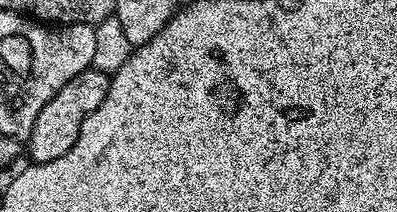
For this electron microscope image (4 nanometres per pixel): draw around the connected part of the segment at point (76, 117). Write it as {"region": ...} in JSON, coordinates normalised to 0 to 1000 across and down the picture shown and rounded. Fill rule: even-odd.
{"region":[[[234,316],[202,335],[191,373],[161,392],[161,410],[151,410],[151,429],[131,448],[121,486],[111,486],[111,524],[91,542],[91,599],[81,599],[71,651],[73,755],[98,778],[131,769],[131,750],[171,731],[171,712],[181,712],[181,675],[191,675],[202,637],[202,590],[212,561],[222,561],[222,542],[232,542],[232,524],[242,524],[242,505],[252,505],[252,486],[262,486],[262,448],[272,448],[275,406],[277,363]]]}

